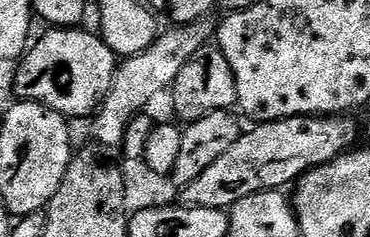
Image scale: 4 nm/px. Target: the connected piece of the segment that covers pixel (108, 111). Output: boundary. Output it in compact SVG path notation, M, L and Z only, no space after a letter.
M204 19L192 25L175 25L171 30L160 32L159 38L145 51L126 58L116 68L115 78L111 84L111 90L107 93L103 104L94 114L95 137L103 145L122 146L125 139L125 131L129 131L129 123L137 114L148 108L154 97L159 97L168 92L181 72L181 67L193 59L193 55L208 44L216 36L217 25L214 20Z

